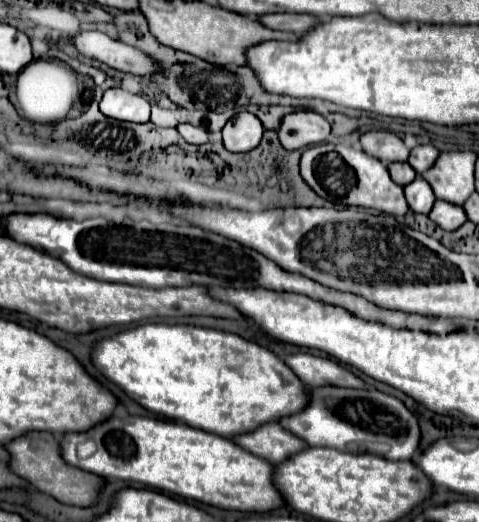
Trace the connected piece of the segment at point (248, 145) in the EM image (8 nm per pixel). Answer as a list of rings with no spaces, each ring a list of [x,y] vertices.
[[[240,112],[226,122],[222,130],[222,140],[228,152],[250,152],[260,144],[262,132],[262,122],[254,114]]]

